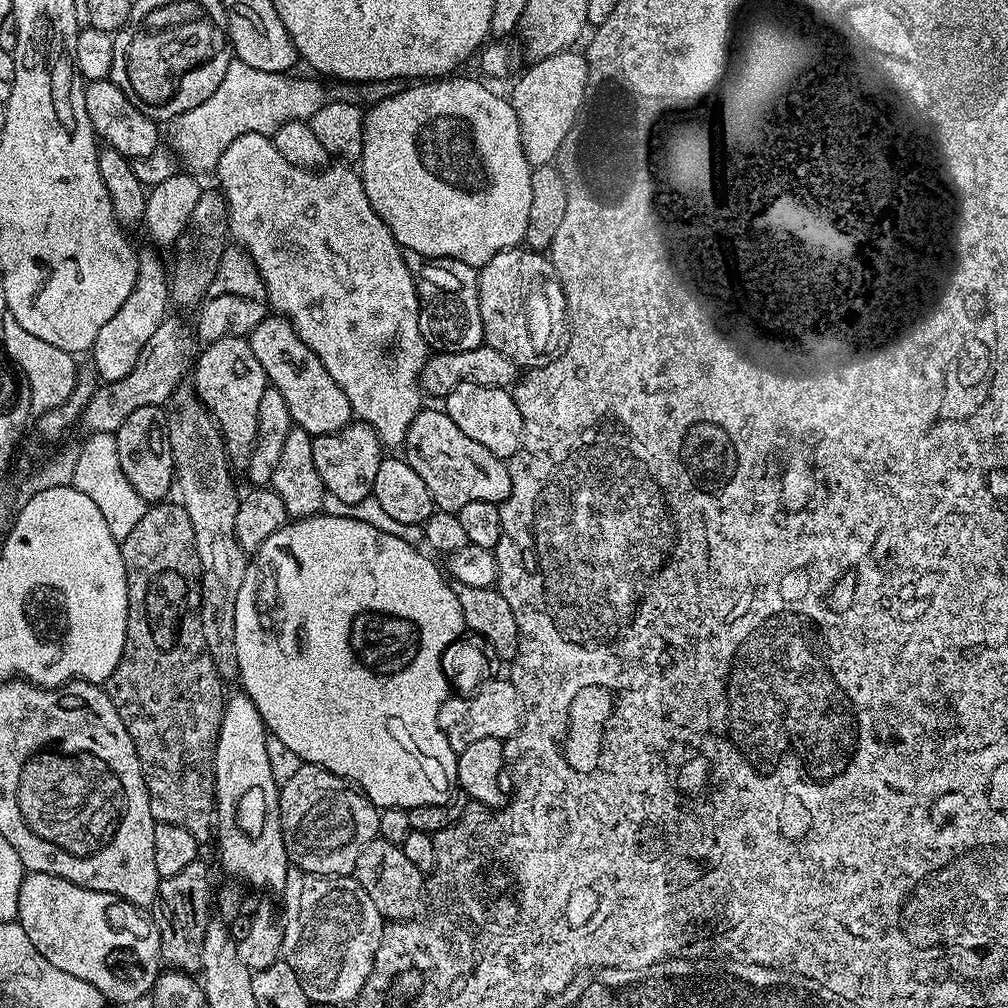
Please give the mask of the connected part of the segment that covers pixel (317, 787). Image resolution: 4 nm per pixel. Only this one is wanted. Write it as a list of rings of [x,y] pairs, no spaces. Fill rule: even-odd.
[[[301,763],[298,774],[290,778],[280,788],[280,829],[284,839],[284,849],[289,861],[295,867],[310,874],[320,876],[350,876],[356,871],[358,854],[366,850],[371,840],[378,836],[378,818],[376,805],[370,803],[359,788],[335,776],[330,770],[316,764]]]

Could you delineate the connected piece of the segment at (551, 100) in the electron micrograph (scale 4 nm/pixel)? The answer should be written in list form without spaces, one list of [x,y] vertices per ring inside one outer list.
[[[569,50],[550,54],[550,58],[542,58],[527,66],[529,68],[517,78],[510,99],[514,114],[518,114],[522,150],[533,168],[541,168],[543,164],[555,161],[566,134],[570,134],[580,113],[584,104],[588,63],[583,51]]]

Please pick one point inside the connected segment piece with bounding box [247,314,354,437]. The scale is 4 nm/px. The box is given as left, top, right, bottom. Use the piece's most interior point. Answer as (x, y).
(315, 401)

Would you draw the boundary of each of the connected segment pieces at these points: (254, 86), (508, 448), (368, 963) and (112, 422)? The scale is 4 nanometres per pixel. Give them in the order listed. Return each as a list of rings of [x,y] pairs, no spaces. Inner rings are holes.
[[[233,59],[217,90],[206,101],[169,121],[169,147],[177,159],[196,174],[208,173],[215,166],[226,147],[242,134],[258,133],[271,136],[278,126],[290,120],[307,120],[331,99],[341,100],[361,108],[369,108],[394,94],[401,93],[405,81],[392,80],[343,81],[336,88],[326,90],[320,83],[308,78],[296,78],[294,74],[262,71]]]
[[[466,382],[454,386],[448,396],[442,400],[443,411],[466,434],[466,438],[474,438],[478,446],[486,446],[490,454],[501,458],[510,458],[519,450],[522,438],[522,414],[518,410],[513,393],[506,388],[498,388],[494,384],[475,384]]]
[[[344,882],[326,894],[316,916],[310,916],[298,932],[284,932],[288,940],[292,940],[292,946],[282,946],[282,958],[297,975],[309,1003],[350,1004],[355,1001],[372,973],[385,923],[364,887]]]
[[[172,318],[165,319],[158,330],[154,330],[150,342],[142,346],[142,354],[138,354],[138,362],[134,362],[134,370],[126,374],[121,380],[109,380],[101,383],[95,389],[93,396],[80,415],[79,423],[85,428],[85,433],[110,432],[115,433],[142,406],[167,405],[171,401],[173,392],[177,391],[180,378],[184,374],[184,367],[190,364],[190,356],[184,353],[180,345],[180,328],[172,321]]]

